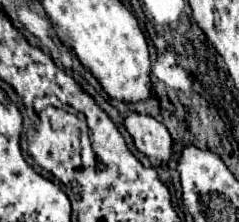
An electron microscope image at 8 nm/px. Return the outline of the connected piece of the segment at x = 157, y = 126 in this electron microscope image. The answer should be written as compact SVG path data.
M128 112L124 118L124 126L132 136L136 148L148 158L162 162L172 156L172 138L162 122L154 120L148 114Z

